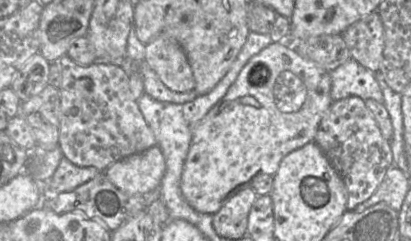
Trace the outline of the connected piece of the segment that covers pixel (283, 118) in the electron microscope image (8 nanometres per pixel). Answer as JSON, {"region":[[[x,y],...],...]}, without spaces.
{"region":[[[271,42],[247,62],[226,95],[196,126],[180,182],[186,202],[199,213],[213,215],[236,193],[251,188],[257,177],[274,176],[286,155],[314,142],[319,124],[333,103],[330,91],[330,72],[301,57],[288,43]]]}

